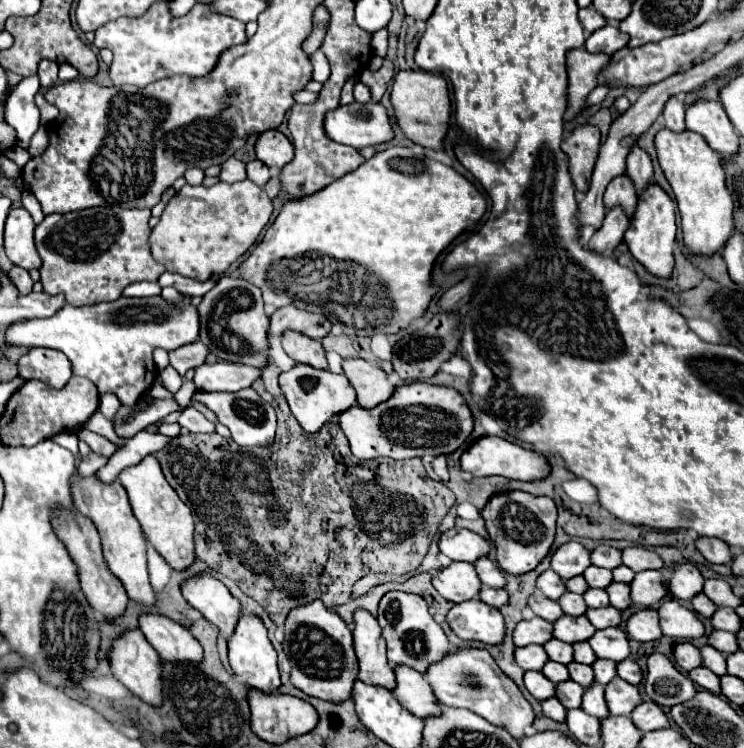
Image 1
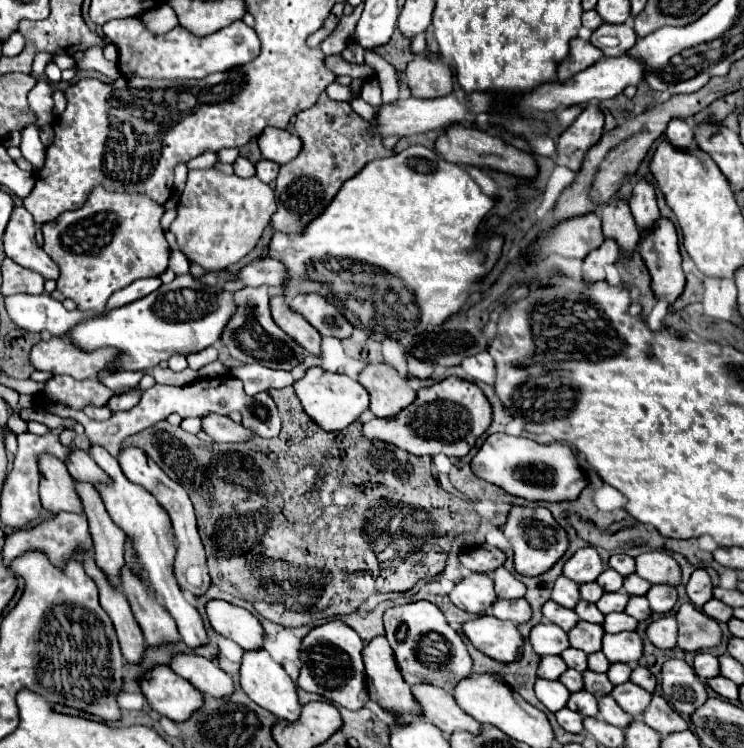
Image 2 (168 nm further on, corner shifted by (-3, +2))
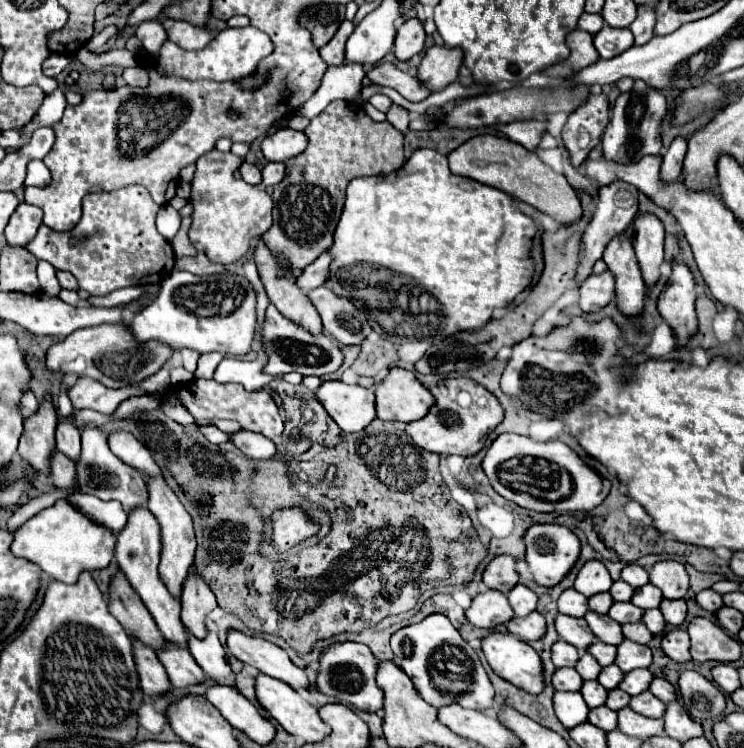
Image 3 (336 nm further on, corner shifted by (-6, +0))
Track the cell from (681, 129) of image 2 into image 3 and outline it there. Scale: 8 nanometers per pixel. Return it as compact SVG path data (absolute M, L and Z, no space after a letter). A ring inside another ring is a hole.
M676 138L672 146L662 154L662 164L660 164L660 180L664 184L676 182L682 172L682 160L686 154L686 140Z

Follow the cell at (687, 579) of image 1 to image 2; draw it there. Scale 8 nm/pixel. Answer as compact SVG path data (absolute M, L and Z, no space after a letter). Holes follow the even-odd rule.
M697 568L691 574L691 578L689 578L689 582L687 582L685 588L687 588L687 596L691 598L691 602L697 608L701 608L703 602L707 602L707 600L713 598L713 594L711 594L711 590L713 590L711 578L709 578L709 574L707 574L705 568Z

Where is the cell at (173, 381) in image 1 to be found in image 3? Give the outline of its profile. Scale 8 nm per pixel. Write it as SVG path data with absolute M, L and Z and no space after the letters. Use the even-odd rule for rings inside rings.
M182 350L182 364L188 372L194 372L196 366L198 366L198 358L200 358L200 352L194 352L194 350Z

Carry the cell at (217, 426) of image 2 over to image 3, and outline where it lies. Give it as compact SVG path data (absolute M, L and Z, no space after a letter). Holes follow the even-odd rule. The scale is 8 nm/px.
M240 430L236 434L230 434L234 446L238 446L248 458L254 460L270 460L276 456L276 446L270 438L258 434L258 432L246 432Z

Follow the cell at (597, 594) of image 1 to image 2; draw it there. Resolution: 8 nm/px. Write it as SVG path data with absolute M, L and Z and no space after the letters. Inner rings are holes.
M619 590L619 592L605 592L599 600L597 600L597 608L603 612L603 614L609 614L609 612L621 612L627 604L627 598L629 594L625 590Z

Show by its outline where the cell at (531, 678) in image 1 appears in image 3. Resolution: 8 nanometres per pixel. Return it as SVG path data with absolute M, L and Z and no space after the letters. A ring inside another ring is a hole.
M556 692L554 694L554 710L558 720L566 726L566 730L572 730L584 722L588 722L590 708L586 706L580 692Z

